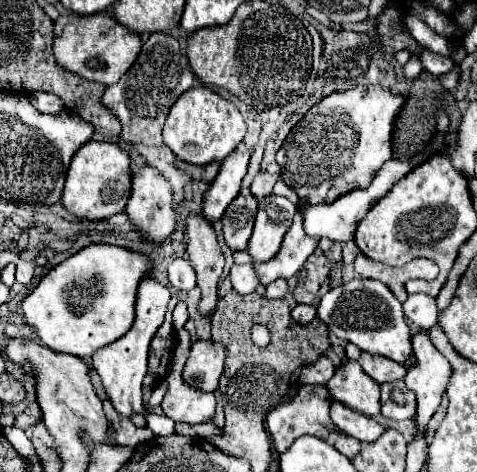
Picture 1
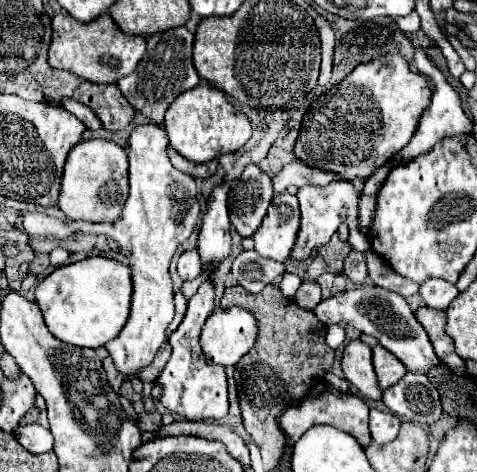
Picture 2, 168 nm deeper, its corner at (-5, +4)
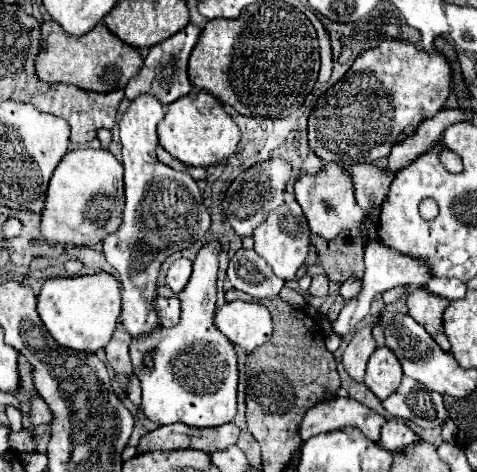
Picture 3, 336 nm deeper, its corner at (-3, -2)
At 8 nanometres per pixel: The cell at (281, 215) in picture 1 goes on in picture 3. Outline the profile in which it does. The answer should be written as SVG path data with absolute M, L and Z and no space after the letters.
M296 200L284 202L282 208L276 208L268 216L268 220L254 230L254 250L272 266L278 278L282 280L296 278L296 272L304 264L310 250L310 226Z

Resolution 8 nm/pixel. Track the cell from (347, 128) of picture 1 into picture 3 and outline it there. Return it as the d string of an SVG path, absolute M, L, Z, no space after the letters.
M404 38L364 50L344 78L318 98L308 120L310 150L324 162L384 160L392 146L410 136L424 118L442 110L450 84L450 64L440 52L426 52Z

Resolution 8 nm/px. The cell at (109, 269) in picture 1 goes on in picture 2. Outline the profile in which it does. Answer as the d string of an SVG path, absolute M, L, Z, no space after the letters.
M90 256L80 262L60 266L48 274L36 286L34 300L54 338L80 348L98 348L114 340L130 316L130 268L112 258Z

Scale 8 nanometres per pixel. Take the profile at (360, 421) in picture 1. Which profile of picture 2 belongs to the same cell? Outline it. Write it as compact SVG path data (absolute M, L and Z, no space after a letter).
M370 410L368 426L370 426L370 434L372 434L374 442L388 444L396 438L398 428L400 428L400 420L394 414L386 414L386 412L380 412L380 410Z

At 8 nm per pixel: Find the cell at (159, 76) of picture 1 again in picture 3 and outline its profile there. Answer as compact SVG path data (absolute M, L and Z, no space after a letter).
M188 24L184 30L180 30L178 34L170 36L168 40L156 44L150 48L146 60L144 60L144 66L142 70L128 82L124 94L128 100L134 100L134 96L142 94L142 92L150 92L154 96L158 96L158 100L162 100L162 104L170 104L174 100L178 100L180 96L186 96L190 90L192 90L192 84L188 80L188 58L190 58L190 52L196 44L200 36L200 28L196 24Z

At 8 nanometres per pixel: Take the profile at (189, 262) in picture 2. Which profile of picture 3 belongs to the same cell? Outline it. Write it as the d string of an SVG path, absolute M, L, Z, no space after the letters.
M178 258L166 274L166 286L174 294L178 294L186 286L186 280L190 280L190 272L192 272L192 262L186 258Z

